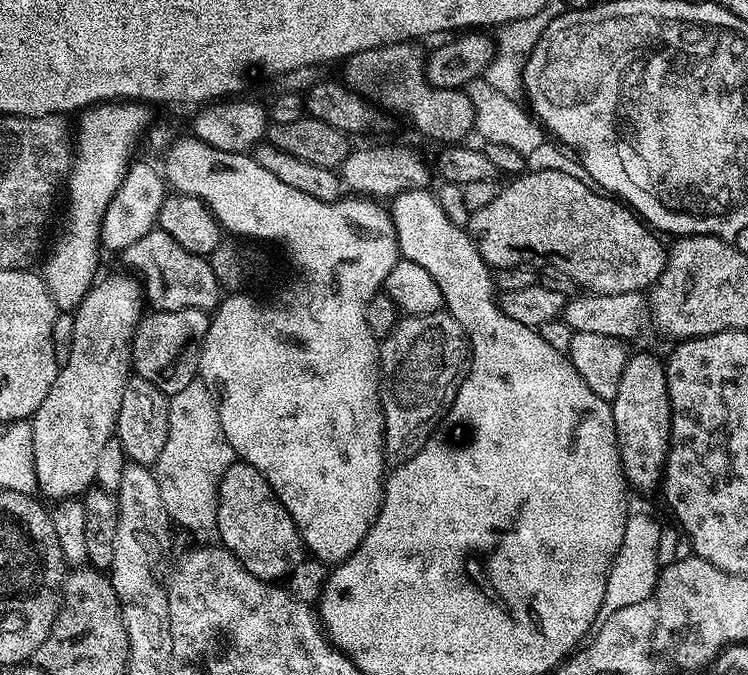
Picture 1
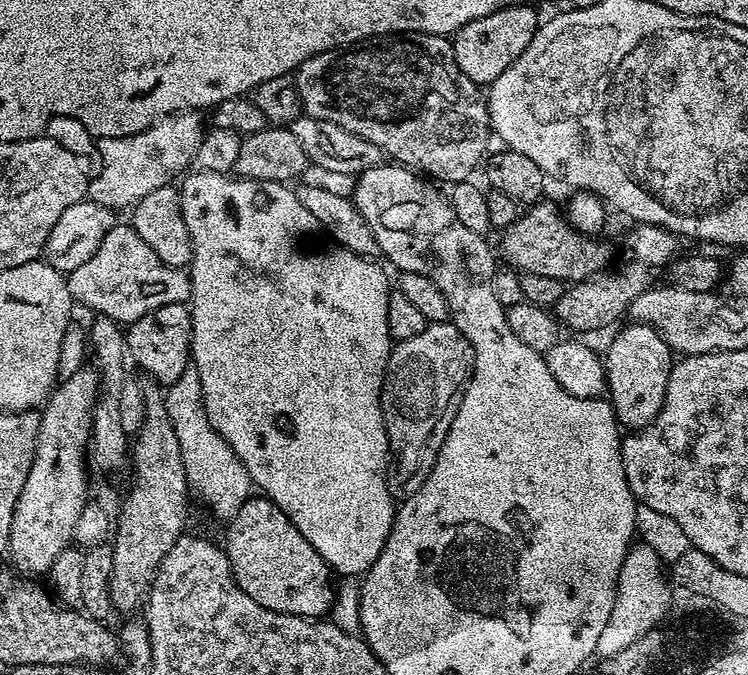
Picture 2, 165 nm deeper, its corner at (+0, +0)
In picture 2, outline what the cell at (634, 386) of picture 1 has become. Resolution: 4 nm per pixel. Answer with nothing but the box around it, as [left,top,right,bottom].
[603,323,674,430]

